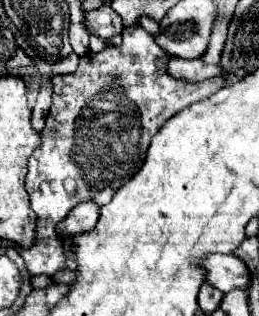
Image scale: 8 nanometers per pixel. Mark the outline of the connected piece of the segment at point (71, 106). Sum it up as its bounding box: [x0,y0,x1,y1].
[24,26,224,276]

